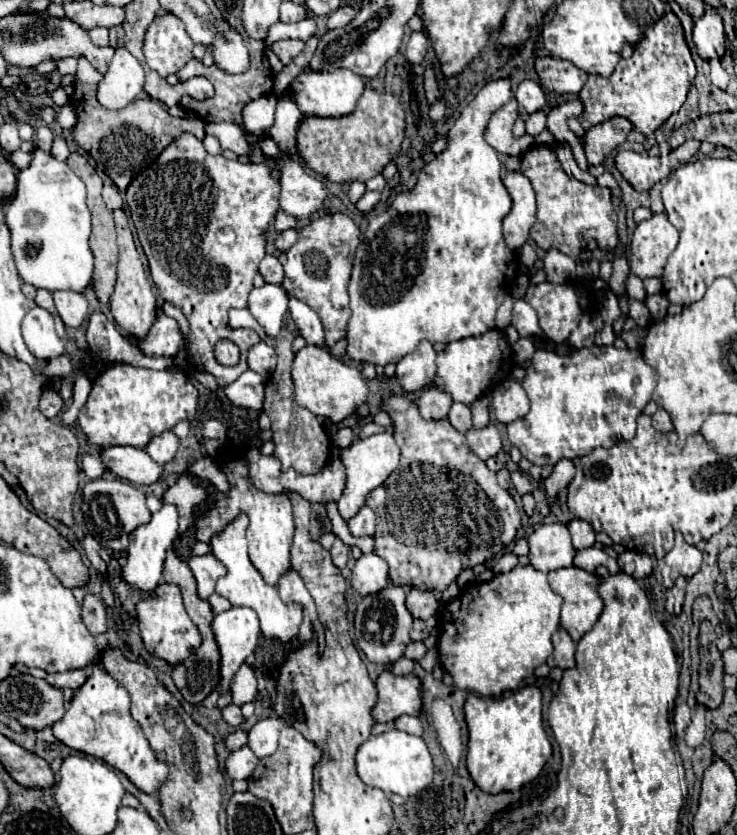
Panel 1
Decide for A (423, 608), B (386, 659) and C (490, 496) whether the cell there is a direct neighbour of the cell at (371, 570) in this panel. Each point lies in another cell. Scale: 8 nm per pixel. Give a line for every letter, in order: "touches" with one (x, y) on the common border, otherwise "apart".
A: apart
B: touches (375, 592)
C: touches (387, 565)

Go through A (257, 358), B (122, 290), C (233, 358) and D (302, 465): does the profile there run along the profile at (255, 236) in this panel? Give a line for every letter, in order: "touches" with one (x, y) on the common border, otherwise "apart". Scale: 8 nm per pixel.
A: touches (247, 354)
B: touches (151, 283)
C: touches (222, 362)
D: touches (240, 328)

